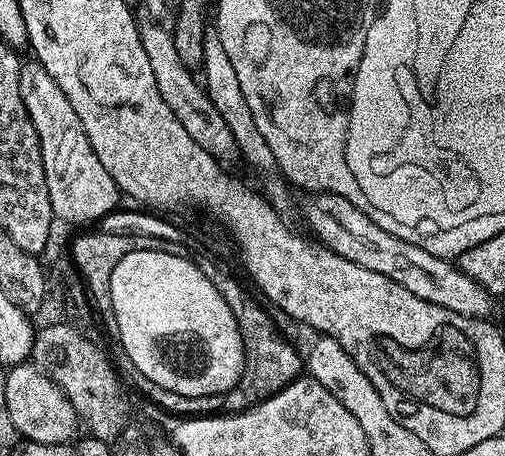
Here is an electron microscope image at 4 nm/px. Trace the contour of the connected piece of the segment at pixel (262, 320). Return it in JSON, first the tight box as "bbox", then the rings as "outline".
{"bbox":[204,273,303,412],"outline":[[[204,273],[210,279],[220,294],[224,297],[225,304],[231,309],[240,331],[240,338],[244,347],[244,367],[240,379],[235,387],[224,394],[224,410],[226,412],[241,412],[273,397],[280,390],[291,384],[295,375],[303,369],[303,357],[285,339],[278,335],[277,329],[268,313],[241,287],[240,280],[233,277],[223,287],[211,273]]]}

